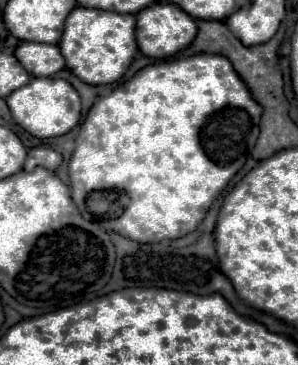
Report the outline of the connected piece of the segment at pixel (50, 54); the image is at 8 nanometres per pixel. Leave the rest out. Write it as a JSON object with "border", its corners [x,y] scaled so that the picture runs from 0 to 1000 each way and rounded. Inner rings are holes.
{"border":[[[74,118],[54,140],[54,162],[101,195],[114,211],[168,211],[215,189],[208,145],[195,123],[148,123],[148,118]]]}

